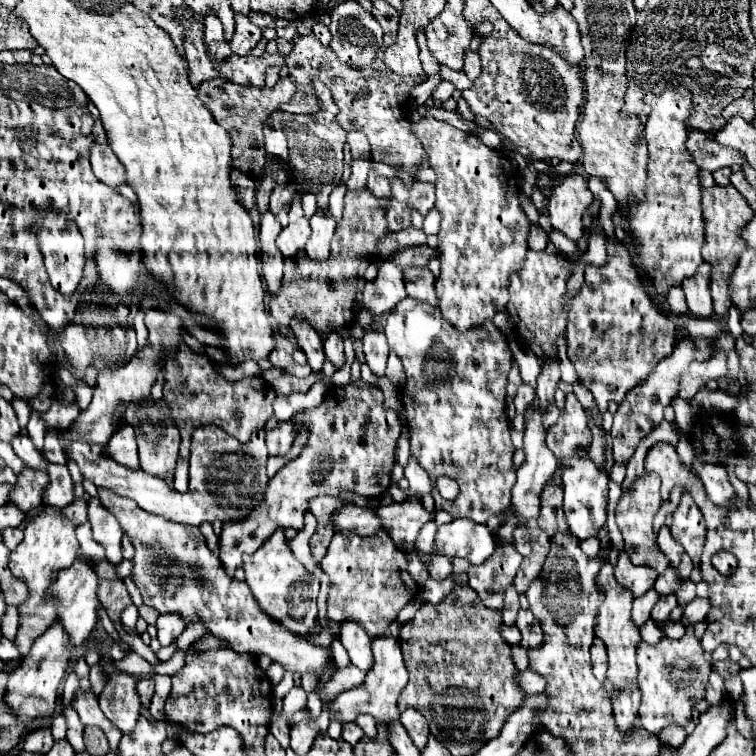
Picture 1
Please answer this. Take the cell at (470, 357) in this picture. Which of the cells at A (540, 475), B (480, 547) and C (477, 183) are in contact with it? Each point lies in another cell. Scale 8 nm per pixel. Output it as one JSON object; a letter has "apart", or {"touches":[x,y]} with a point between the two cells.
{"A":{"touches":[511,489]},"B":{"touches":[465,517]},"C":{"touches":[455,327]}}

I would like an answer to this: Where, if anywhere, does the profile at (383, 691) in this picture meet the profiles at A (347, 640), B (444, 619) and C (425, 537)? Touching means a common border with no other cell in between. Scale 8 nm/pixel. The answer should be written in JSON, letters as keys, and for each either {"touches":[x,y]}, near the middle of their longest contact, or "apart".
{"A":{"touches":[372,656]},"B":{"touches":[404,664]},"C":"apart"}

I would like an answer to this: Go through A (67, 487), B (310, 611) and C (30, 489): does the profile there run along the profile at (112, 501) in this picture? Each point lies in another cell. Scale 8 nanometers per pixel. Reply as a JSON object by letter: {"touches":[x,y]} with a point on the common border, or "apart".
{"A":"apart","B":{"touches":[267,614]},"C":"apart"}

